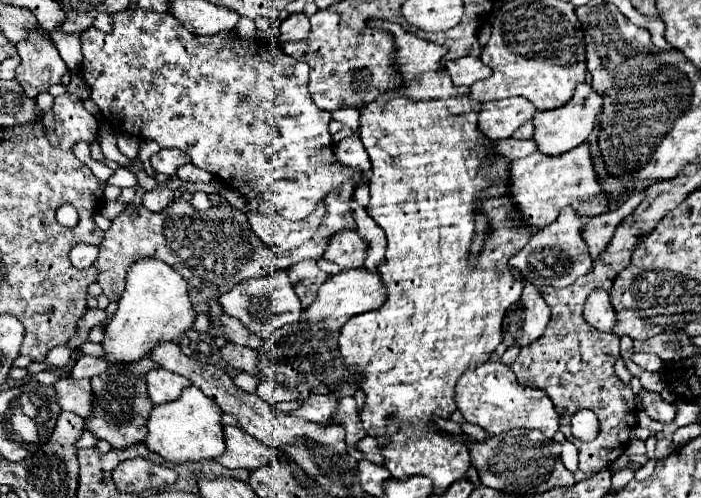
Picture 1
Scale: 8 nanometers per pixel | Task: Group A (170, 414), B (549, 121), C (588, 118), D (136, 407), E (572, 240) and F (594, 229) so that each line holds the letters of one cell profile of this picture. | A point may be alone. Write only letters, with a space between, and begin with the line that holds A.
A
B C
D
E
F

